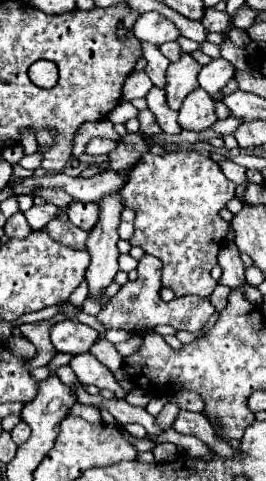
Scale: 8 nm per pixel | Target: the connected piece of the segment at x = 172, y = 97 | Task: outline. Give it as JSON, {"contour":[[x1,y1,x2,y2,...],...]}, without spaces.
{"contour":[[187,52,181,54,179,62,169,64,165,92,167,92,167,102,171,108,179,110,183,100,187,98,187,94,191,94,195,88,199,88,199,82,197,82,199,70,201,70,201,66]]}

